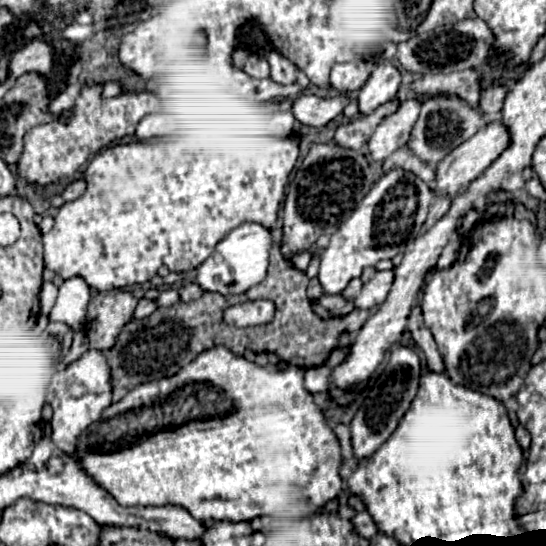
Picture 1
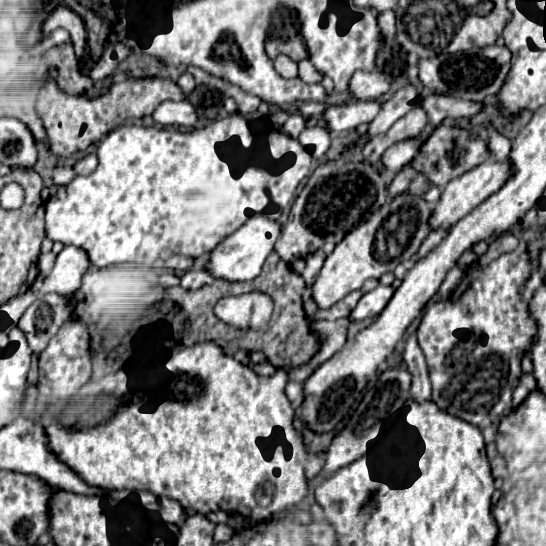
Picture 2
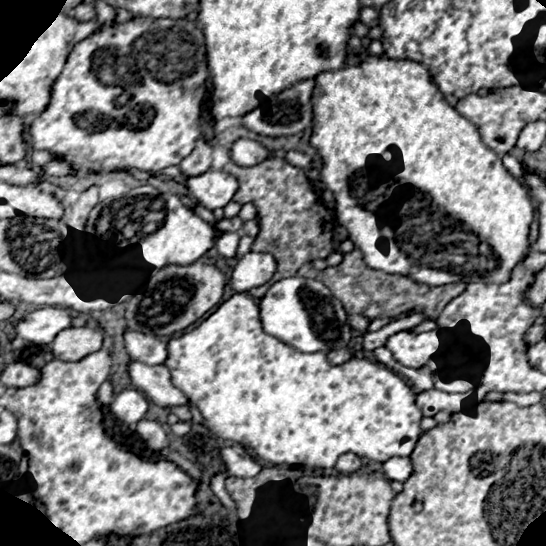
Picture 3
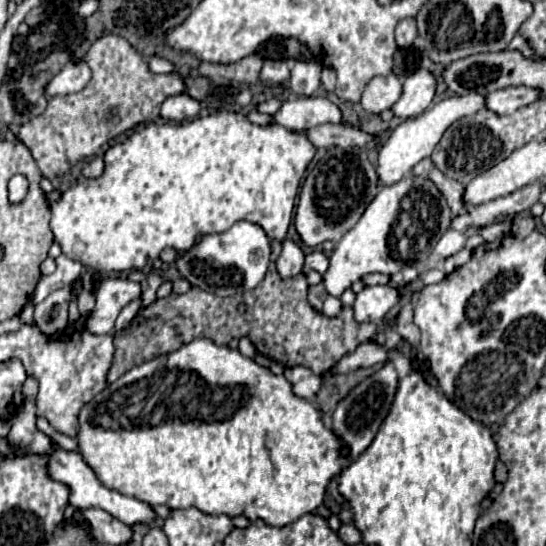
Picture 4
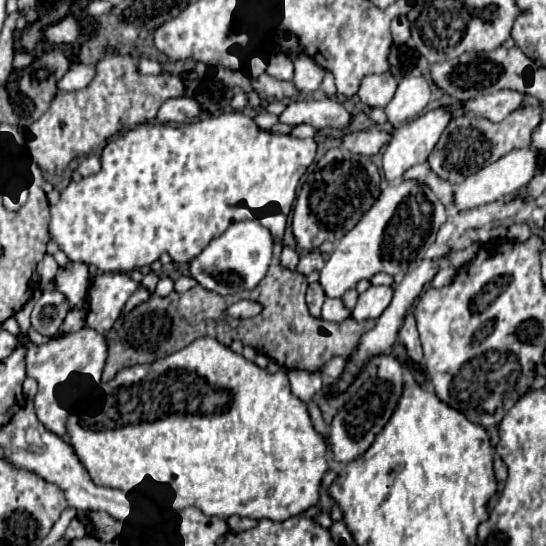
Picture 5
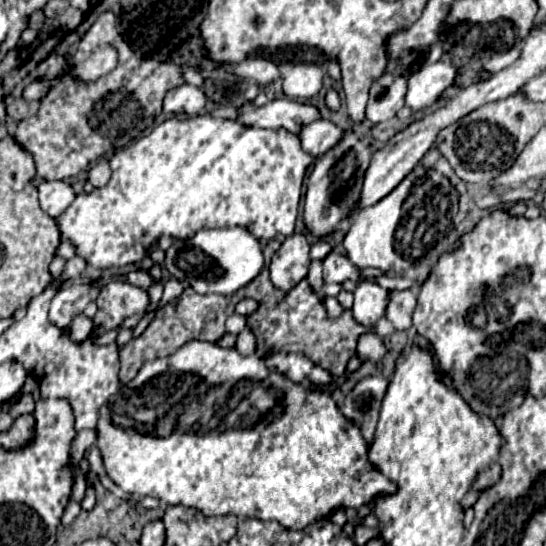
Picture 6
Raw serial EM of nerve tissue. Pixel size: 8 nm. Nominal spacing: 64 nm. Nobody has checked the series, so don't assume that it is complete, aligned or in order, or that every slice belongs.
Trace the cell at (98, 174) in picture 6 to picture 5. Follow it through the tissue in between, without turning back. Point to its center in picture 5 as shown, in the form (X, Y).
(90, 167)

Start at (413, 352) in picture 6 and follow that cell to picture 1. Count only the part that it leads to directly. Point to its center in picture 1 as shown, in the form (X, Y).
(444, 486)

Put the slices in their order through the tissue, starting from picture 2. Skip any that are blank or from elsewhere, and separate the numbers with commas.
2, 1, 5, 4, 3, 6

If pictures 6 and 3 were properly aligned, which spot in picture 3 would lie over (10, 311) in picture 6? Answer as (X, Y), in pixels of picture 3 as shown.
(503, 406)

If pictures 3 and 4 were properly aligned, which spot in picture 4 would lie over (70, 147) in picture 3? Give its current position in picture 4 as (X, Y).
(511, 246)

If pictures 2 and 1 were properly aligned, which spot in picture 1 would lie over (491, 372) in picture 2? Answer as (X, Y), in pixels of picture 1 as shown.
(502, 343)

